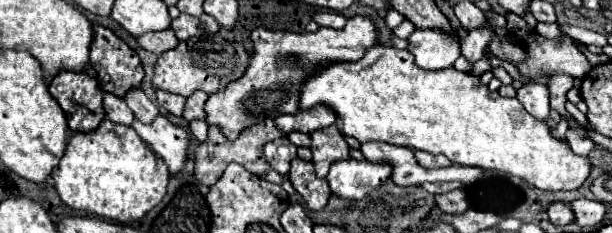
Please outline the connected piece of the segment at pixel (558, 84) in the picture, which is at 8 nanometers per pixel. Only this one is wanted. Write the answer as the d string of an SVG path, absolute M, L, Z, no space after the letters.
M554 73L548 75L548 87L550 87L550 107L560 111L560 115L566 115L564 103L566 103L566 93L574 87L576 77L564 75L564 73Z

